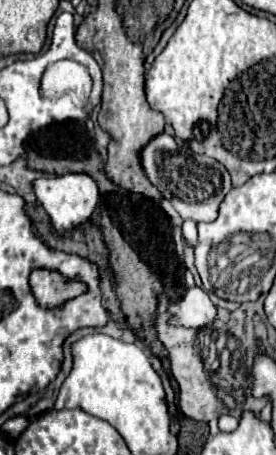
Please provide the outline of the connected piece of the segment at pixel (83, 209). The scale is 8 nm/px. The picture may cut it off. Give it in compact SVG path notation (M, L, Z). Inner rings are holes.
M63 174L63 176L37 178L33 180L33 192L37 200L43 204L43 208L47 210L47 214L51 216L51 224L57 232L65 232L65 230L85 224L91 218L97 206L97 198L99 198L97 184L87 174Z

